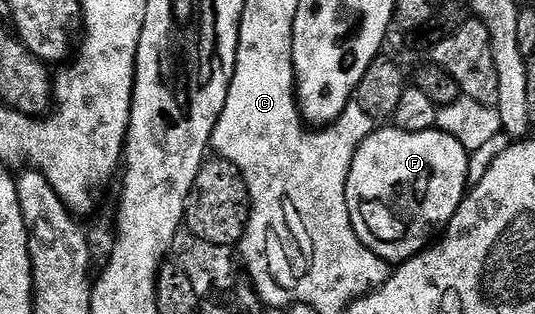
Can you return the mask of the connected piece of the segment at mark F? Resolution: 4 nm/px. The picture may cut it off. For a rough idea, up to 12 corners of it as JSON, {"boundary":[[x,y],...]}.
{"boundary":[[394,125],[355,148],[347,204],[384,264],[424,250],[469,190],[461,141]]}

